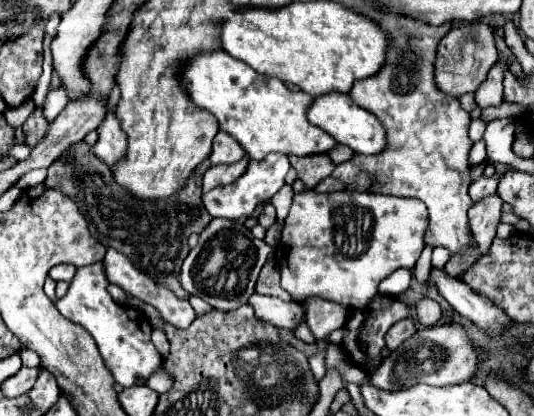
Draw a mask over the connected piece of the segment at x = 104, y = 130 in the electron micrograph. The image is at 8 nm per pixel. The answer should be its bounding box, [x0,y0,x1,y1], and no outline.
[92,88,126,164]

